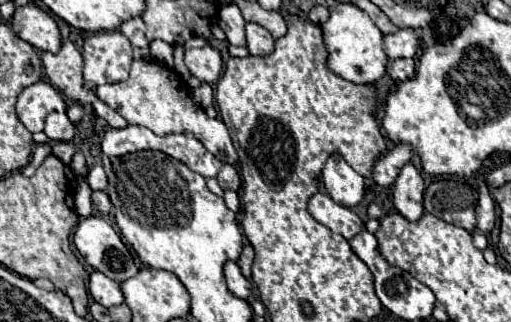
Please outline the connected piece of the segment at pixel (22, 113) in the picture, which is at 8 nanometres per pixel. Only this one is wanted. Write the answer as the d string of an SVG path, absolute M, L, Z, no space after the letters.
M40 80L22 90L18 96L16 112L20 122L30 132L40 132L44 128L44 118L50 112L66 112L66 102L50 82Z

